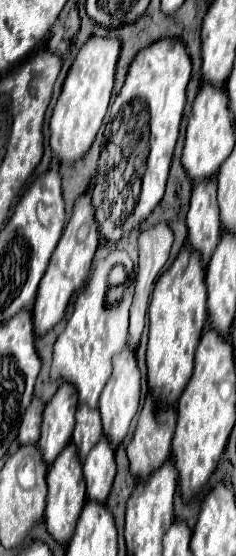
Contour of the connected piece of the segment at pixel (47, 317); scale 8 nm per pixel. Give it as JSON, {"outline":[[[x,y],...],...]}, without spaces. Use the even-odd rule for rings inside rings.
{"outline":[[[83,194],[73,208],[73,216],[53,252],[53,258],[49,262],[49,268],[39,284],[39,292],[37,292],[37,300],[35,300],[35,312],[33,312],[33,326],[35,326],[35,334],[43,336],[47,334],[57,322],[61,322],[67,304],[71,300],[71,296],[85,284],[89,268],[91,268],[91,260],[95,256],[99,244],[99,228],[95,222],[95,210],[91,204],[91,194]]]}

